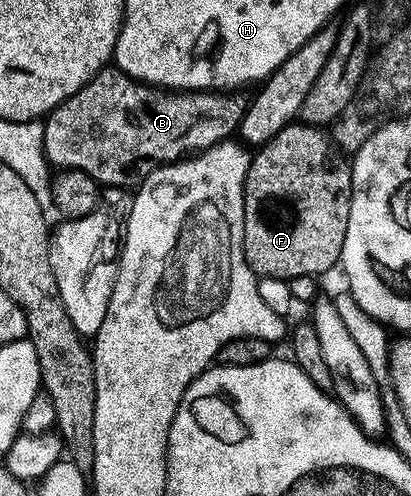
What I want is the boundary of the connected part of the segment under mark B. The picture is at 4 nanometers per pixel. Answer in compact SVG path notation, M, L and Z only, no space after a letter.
M107 67L91 83L87 83L87 87L49 114L44 122L45 157L54 170L85 172L101 187L128 190L165 165L174 165L230 140L240 130L245 112L249 110L250 98L241 96L245 95L237 91L226 95L221 91L179 93L154 89L151 85L131 79L116 67Z

